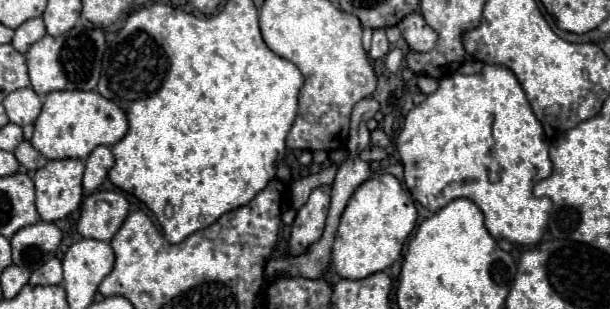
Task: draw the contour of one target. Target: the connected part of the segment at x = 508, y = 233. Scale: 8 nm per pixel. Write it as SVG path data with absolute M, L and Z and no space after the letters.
M488 64L480 74L464 76L456 72L446 76L440 80L434 94L408 112L396 146L404 164L404 182L412 198L424 208L436 212L454 198L468 198L484 212L486 228L496 240L504 238L516 244L540 242L552 210L552 200L536 198L532 190L540 180L550 176L552 162L542 124L536 120L512 70Z

